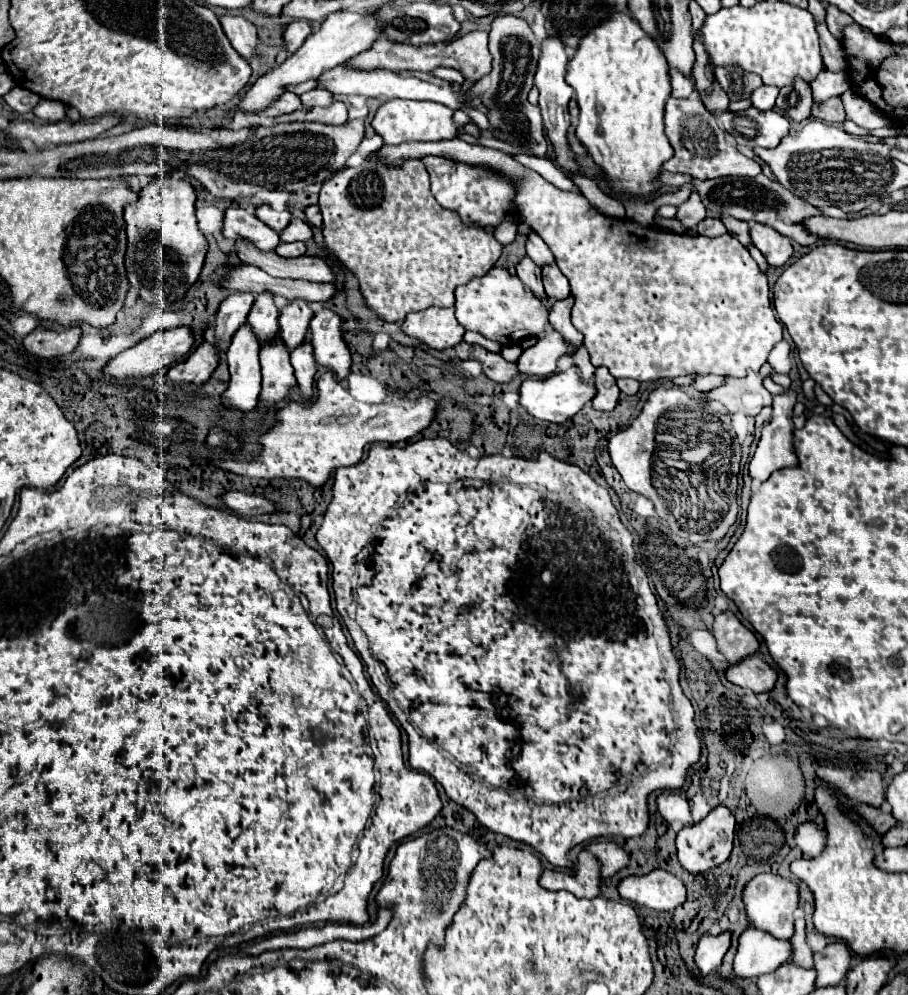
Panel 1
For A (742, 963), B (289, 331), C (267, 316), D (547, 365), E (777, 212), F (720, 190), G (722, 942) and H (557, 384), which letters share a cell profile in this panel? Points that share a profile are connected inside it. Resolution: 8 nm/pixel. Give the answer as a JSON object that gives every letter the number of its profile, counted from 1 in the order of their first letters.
{"A":1,"B":2,"C":3,"D":4,"E":5,"F":5,"G":6,"H":7}

